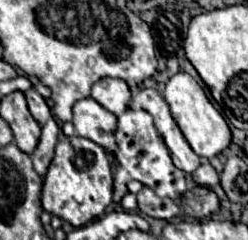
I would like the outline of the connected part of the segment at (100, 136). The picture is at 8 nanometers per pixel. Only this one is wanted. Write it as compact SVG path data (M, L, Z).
M92 97L82 99L74 105L74 119L72 119L76 133L80 137L86 137L112 155L116 153L115 133L118 127L118 117L114 113L108 113L98 101Z

